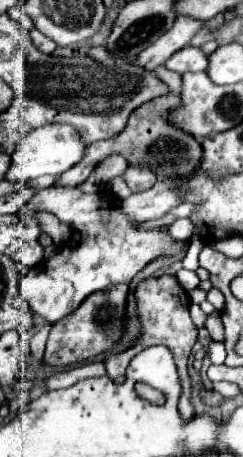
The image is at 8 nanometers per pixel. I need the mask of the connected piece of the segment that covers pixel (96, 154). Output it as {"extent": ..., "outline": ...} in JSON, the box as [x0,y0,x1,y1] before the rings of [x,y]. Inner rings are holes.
{"extent":[53,93,201,189],"outline":[[[167,93],[163,97],[155,97],[147,101],[147,105],[141,105],[139,109],[131,113],[125,129],[117,137],[91,143],[87,147],[87,153],[83,155],[83,161],[79,161],[79,165],[73,165],[67,173],[61,173],[57,181],[53,183],[53,187],[67,187],[67,189],[79,187],[91,175],[95,165],[111,153],[121,153],[131,163],[137,163],[143,167],[147,165],[159,177],[189,177],[199,167],[201,145],[191,135],[183,133],[181,129],[175,129],[167,121],[167,113],[177,105],[179,105],[179,97],[175,93]]]}

